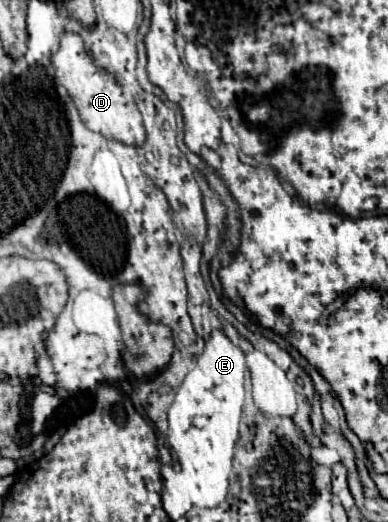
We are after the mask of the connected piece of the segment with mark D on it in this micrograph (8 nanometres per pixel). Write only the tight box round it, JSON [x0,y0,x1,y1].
[53,32,145,146]

